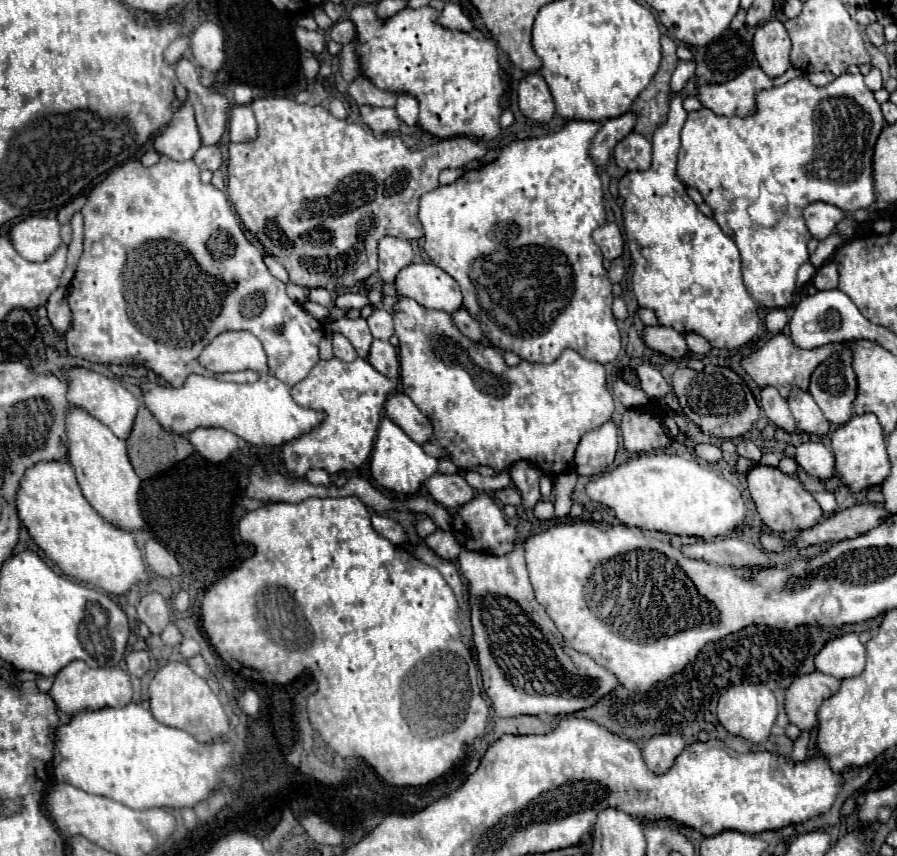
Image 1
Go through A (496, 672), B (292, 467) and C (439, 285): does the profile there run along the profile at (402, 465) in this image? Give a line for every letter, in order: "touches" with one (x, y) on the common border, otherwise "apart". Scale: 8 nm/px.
A: apart
B: touches (378, 424)
C: apart

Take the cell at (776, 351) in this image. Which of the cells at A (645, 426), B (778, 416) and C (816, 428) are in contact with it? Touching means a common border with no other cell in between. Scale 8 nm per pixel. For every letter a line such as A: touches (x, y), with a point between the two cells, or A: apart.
A: apart
B: touches (776, 389)
C: touches (796, 387)

